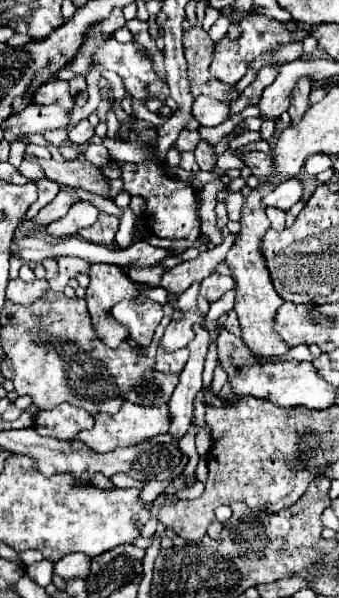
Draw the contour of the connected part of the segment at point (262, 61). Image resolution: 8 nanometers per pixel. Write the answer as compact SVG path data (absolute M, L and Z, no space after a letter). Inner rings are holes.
M287 43L287 45L279 45L279 49L277 49L277 51L271 51L271 53L263 55L263 57L257 57L253 63L249 63L249 67L251 67L251 69L255 69L255 71L259 71L261 67L271 65L271 63L275 63L275 65L283 65L283 63L295 61L295 59L299 59L299 57L303 55L303 49L301 49L301 47L303 47L301 43Z

